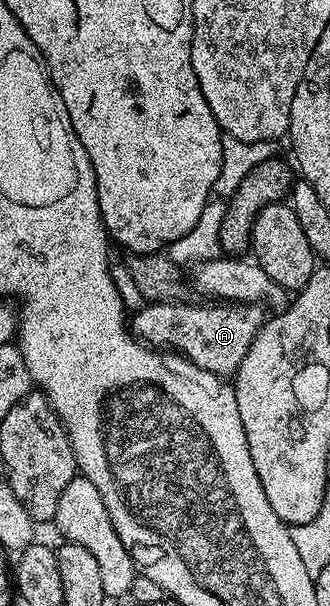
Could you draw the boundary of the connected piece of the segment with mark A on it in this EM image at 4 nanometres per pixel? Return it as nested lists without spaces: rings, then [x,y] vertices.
[[[147,302],[130,317],[129,328],[148,346],[166,346],[199,368],[224,378],[234,377],[241,358],[249,350],[253,338],[265,319],[258,304],[234,302]]]

